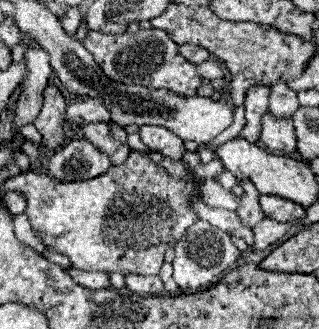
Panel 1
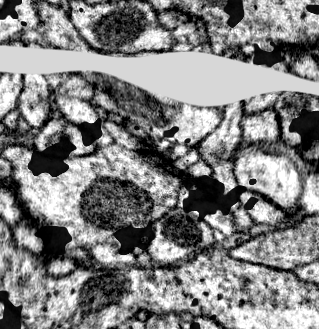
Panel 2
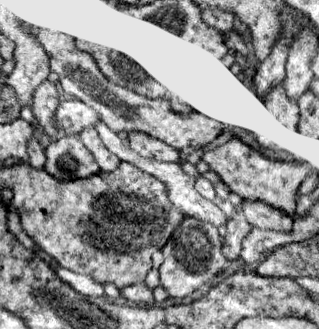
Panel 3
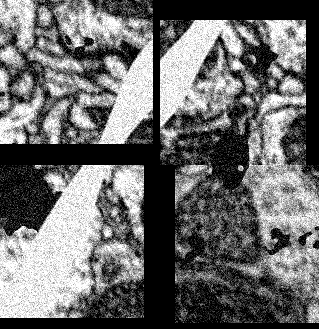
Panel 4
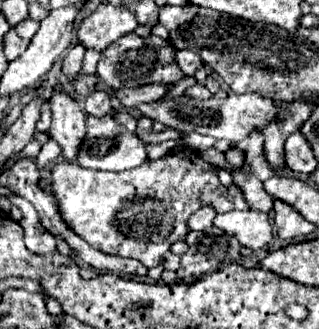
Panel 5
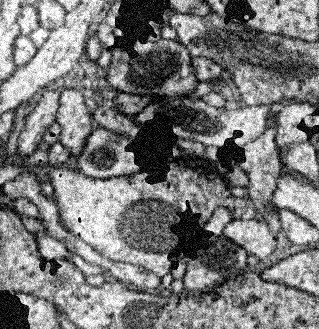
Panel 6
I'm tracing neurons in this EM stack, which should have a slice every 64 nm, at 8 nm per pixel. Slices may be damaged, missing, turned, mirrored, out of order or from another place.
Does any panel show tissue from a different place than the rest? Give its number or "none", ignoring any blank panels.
4

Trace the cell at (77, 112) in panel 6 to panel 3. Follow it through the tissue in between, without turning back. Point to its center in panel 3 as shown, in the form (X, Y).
(46, 99)

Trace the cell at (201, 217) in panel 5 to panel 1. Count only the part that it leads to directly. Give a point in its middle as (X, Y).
(213, 195)

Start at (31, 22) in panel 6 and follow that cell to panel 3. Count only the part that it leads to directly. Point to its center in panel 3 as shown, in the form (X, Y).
(6, 47)

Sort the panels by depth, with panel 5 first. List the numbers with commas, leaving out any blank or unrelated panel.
5, 6, 2, 1, 3

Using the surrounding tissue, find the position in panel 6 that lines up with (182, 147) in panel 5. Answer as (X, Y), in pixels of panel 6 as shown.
(191, 156)

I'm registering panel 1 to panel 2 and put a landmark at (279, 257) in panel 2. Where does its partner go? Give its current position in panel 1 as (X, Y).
(304, 265)

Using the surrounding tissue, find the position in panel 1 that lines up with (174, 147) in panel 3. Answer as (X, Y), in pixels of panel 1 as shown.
(183, 137)

